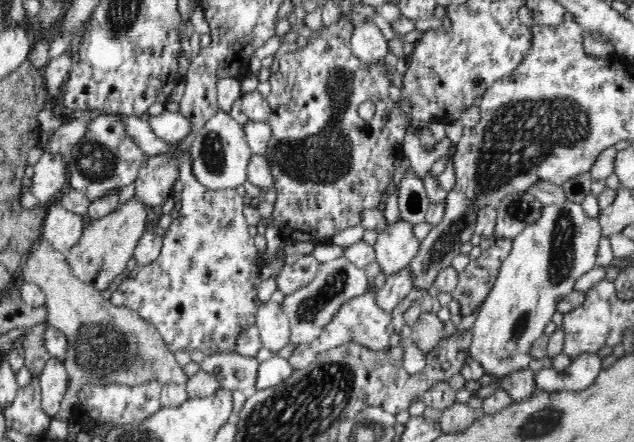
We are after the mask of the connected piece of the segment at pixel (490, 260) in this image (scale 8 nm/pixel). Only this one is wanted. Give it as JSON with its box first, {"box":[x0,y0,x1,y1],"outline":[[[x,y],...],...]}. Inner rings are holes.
{"box":[450,238,512,315],"outline":[[[497,238],[494,245],[481,250],[480,256],[459,271],[459,281],[450,292],[460,304],[460,315],[470,314],[484,302],[499,275],[501,264],[511,249],[512,240]]]}

